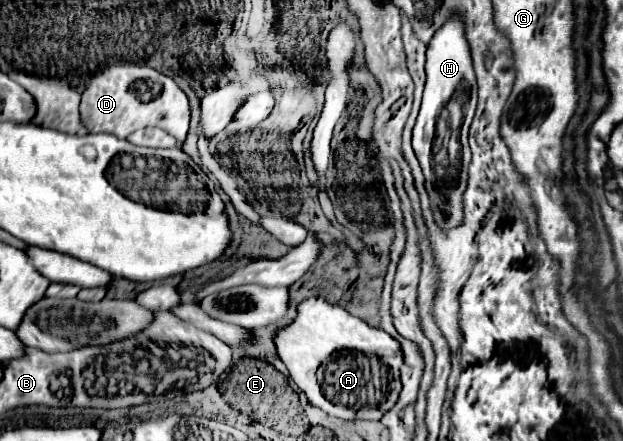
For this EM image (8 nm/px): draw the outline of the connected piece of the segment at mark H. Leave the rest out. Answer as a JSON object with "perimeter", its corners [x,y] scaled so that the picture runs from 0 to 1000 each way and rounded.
{"perimeter":[[[726,36],[713,54],[713,63],[706,63],[697,77],[693,95],[687,100],[687,118],[684,118],[684,127],[687,127],[687,136],[684,136],[684,200],[681,200],[674,259],[671,259],[665,295],[661,295],[661,336],[665,336],[665,349],[668,349],[668,358],[674,367],[674,381],[677,381],[677,395],[681,395],[681,426],[687,435],[700,508],[709,503],[706,481],[703,481],[706,444],[703,444],[703,435],[693,431],[693,413],[700,408],[697,385],[693,385],[693,322],[697,322],[697,308],[700,308],[700,277],[706,268],[709,245],[719,231],[732,227],[738,204],[745,204],[745,213],[751,222],[751,231],[745,240],[745,272],[758,272],[761,249],[764,249],[764,222],[767,222],[767,213],[764,213],[764,172],[761,172],[761,159],[758,159],[758,136],[754,136],[754,122],[751,122],[751,95],[745,86],[742,63],[745,63],[742,45],[735,36]]]}

